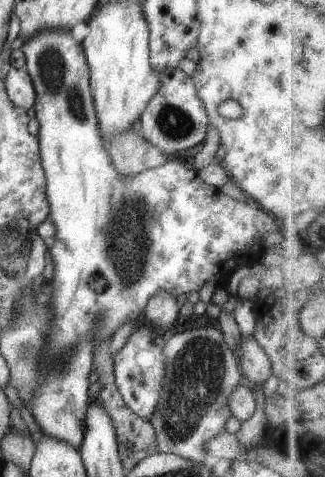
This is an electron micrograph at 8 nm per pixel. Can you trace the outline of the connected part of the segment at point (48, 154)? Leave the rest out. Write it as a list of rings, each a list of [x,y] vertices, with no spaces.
[[[43,30],[37,32],[33,38],[29,38],[25,44],[20,48],[25,56],[25,64],[23,69],[27,72],[35,92],[35,102],[33,109],[35,109],[35,119],[38,123],[38,146],[39,156],[41,160],[41,168],[44,172],[45,178],[45,200],[49,206],[49,215],[47,219],[55,227],[55,234],[48,240],[47,258],[48,265],[48,283],[49,283],[49,304],[47,310],[51,314],[49,318],[49,330],[43,336],[43,346],[39,350],[39,358],[37,358],[37,366],[39,366],[39,374],[37,374],[37,386],[33,392],[29,392],[29,402],[26,408],[31,413],[35,424],[38,426],[41,433],[52,438],[57,438],[62,442],[67,442],[73,448],[79,449],[81,444],[81,433],[83,433],[83,414],[85,414],[85,406],[88,404],[87,390],[89,382],[87,380],[89,372],[93,370],[93,350],[97,350],[97,344],[103,340],[110,340],[115,331],[125,322],[140,321],[143,308],[149,302],[150,297],[157,294],[157,292],[166,292],[173,295],[175,298],[180,294],[189,292],[198,292],[203,284],[209,281],[215,281],[216,289],[226,290],[227,280],[235,270],[242,266],[253,266],[256,264],[255,258],[261,254],[259,248],[259,238],[265,232],[277,232],[286,227],[298,227],[298,224],[287,224],[279,222],[270,213],[251,206],[253,204],[249,201],[238,201],[229,196],[222,194],[218,188],[213,188],[205,184],[197,176],[197,171],[189,168],[183,162],[175,162],[170,157],[167,157],[165,162],[159,166],[151,168],[150,170],[143,170],[139,174],[133,176],[121,176],[115,168],[113,162],[109,158],[107,147],[101,138],[101,130],[99,130],[99,120],[95,114],[93,107],[93,100],[89,86],[89,74],[87,64],[83,58],[83,52],[79,48],[79,44],[73,40],[70,32],[61,32],[61,30]]]

